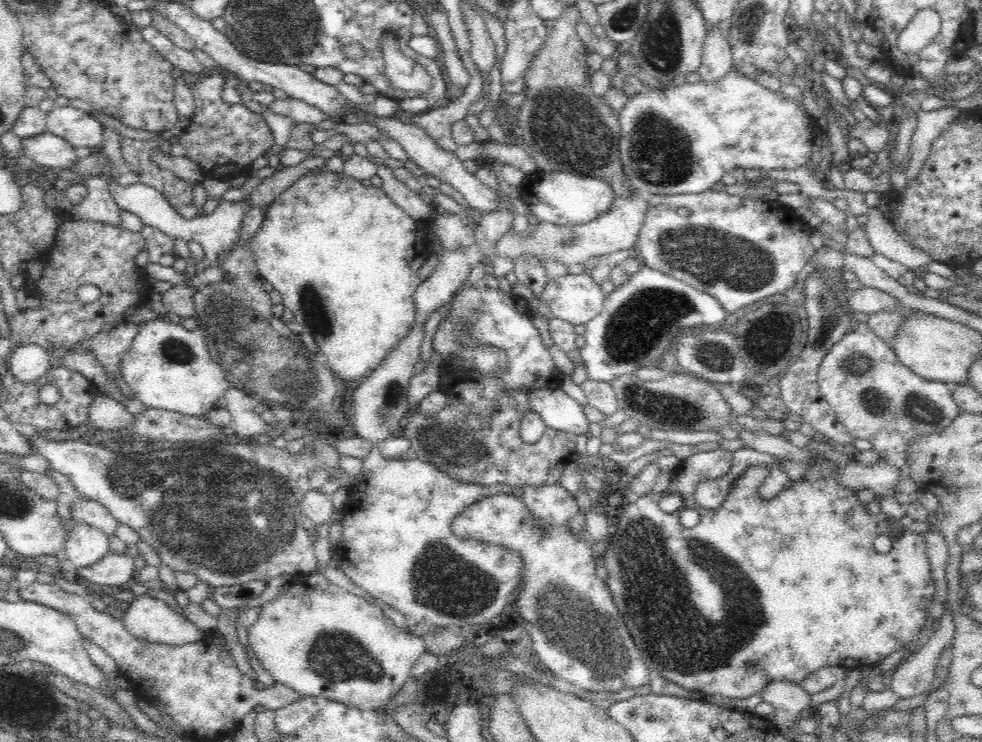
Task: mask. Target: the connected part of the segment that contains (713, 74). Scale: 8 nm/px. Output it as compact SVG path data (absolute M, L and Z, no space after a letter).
M718 26L707 30L703 42L702 60L699 66L700 78L708 83L717 82L726 72L730 71L732 64L732 49L730 43Z

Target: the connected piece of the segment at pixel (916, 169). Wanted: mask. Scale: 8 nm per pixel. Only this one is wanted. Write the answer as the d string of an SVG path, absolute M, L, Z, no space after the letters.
M956 107L929 112L916 108L918 123L909 149L912 154L911 163L908 169L903 171L907 182L917 181L923 166L928 161L936 138L958 120L962 113L963 111Z

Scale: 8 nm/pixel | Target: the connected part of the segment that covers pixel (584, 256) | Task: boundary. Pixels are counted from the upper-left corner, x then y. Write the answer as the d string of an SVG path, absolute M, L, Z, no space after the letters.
M636 193L633 197L622 198L620 195L615 196L612 210L590 224L582 226L555 226L554 224L541 223L540 228L534 231L530 237L524 237L524 233L512 233L508 231L497 244L497 256L511 256L516 259L520 254L533 254L542 262L548 264L551 258L555 262L564 262L564 264L578 264L586 262L592 256L604 256L618 250L631 250L637 241L639 231L645 219L649 198Z

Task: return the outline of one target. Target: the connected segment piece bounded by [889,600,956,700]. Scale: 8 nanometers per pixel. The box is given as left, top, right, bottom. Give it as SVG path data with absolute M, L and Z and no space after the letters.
M949 600L944 606L938 632L920 650L908 654L896 668L889 689L900 700L918 696L930 688L934 678L934 666L938 664L940 652L954 638L956 626Z

